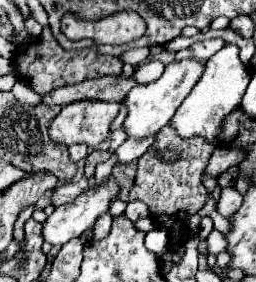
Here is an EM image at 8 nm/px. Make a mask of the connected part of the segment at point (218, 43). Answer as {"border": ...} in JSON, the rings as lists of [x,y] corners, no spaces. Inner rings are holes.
{"border":[[[208,39],[208,41],[198,41],[192,43],[188,49],[182,49],[176,53],[176,59],[188,59],[188,57],[198,57],[200,61],[208,61],[216,51],[224,47],[222,39]]]}

